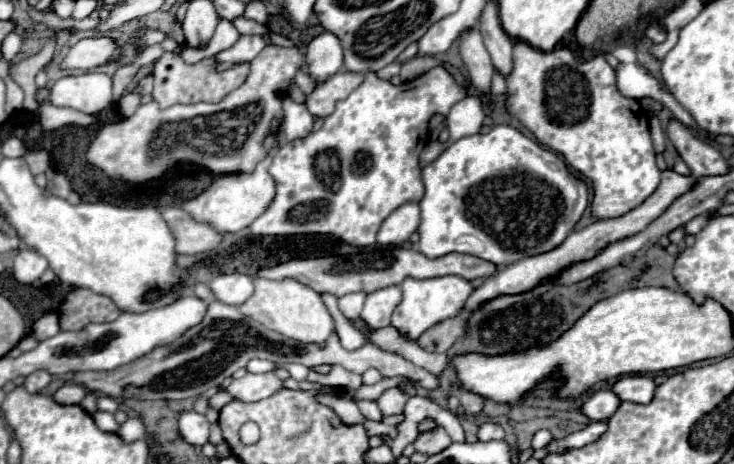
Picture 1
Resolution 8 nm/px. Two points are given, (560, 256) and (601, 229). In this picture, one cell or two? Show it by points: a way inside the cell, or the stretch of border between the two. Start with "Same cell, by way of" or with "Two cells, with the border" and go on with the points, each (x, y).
Same cell, by way of (582, 244)

